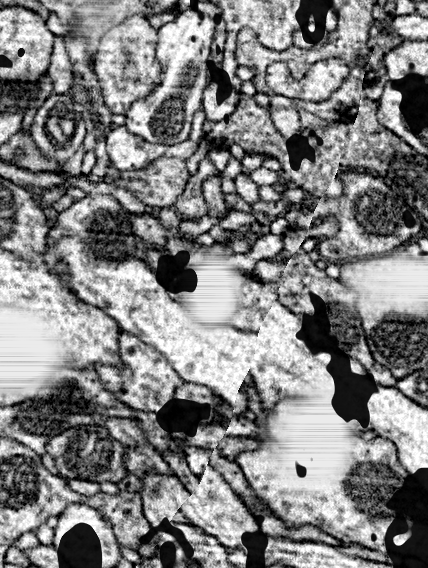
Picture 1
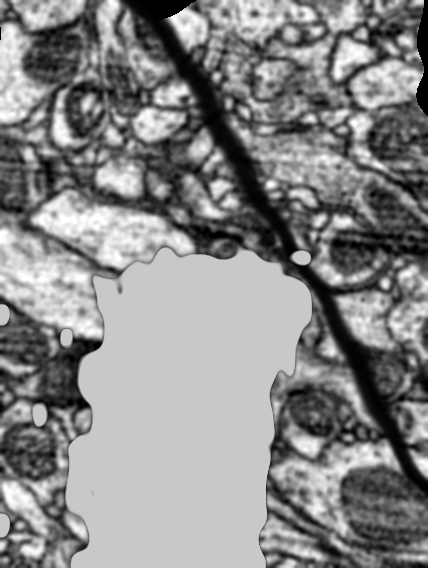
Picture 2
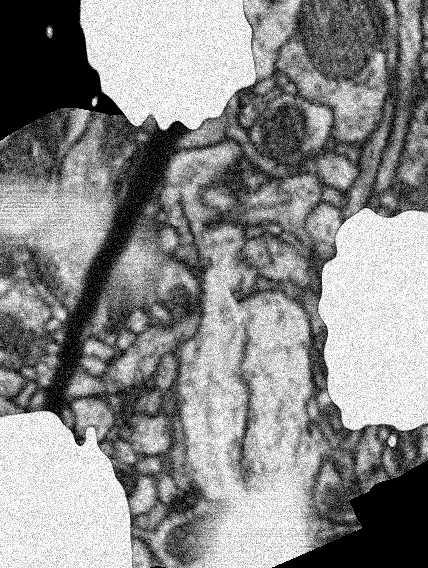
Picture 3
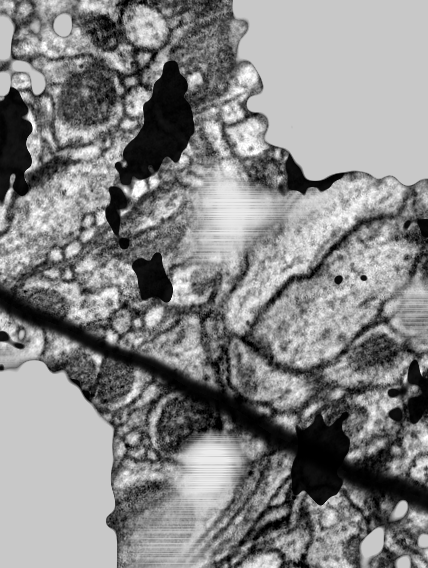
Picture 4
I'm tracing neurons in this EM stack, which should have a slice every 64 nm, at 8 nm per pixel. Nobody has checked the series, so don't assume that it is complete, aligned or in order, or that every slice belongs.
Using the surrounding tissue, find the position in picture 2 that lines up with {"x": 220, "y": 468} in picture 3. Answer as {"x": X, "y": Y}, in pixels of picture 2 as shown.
{"x": 58, "y": 222}

